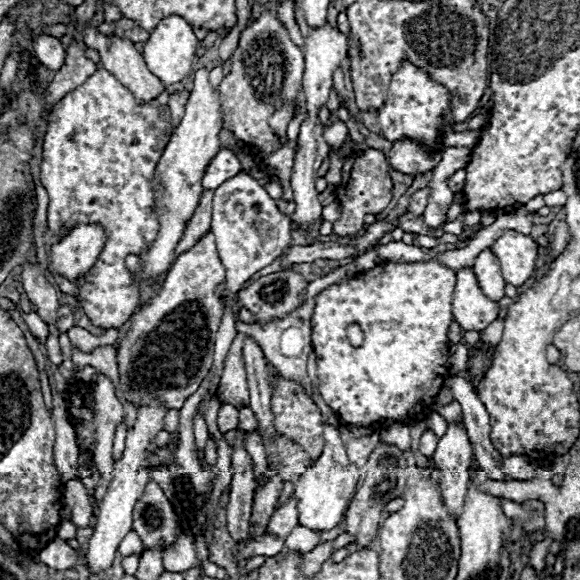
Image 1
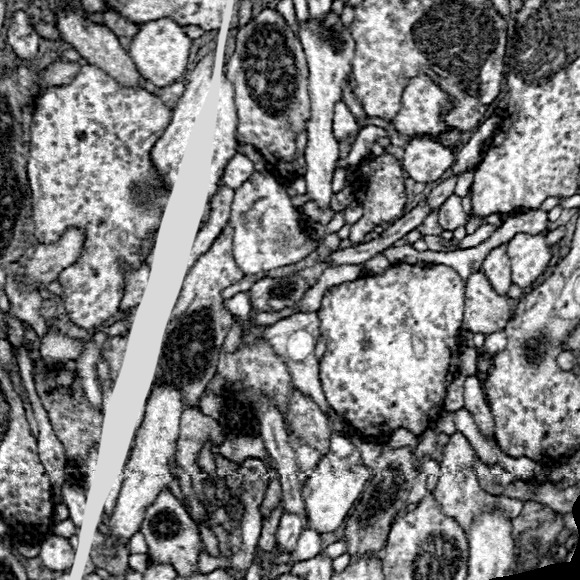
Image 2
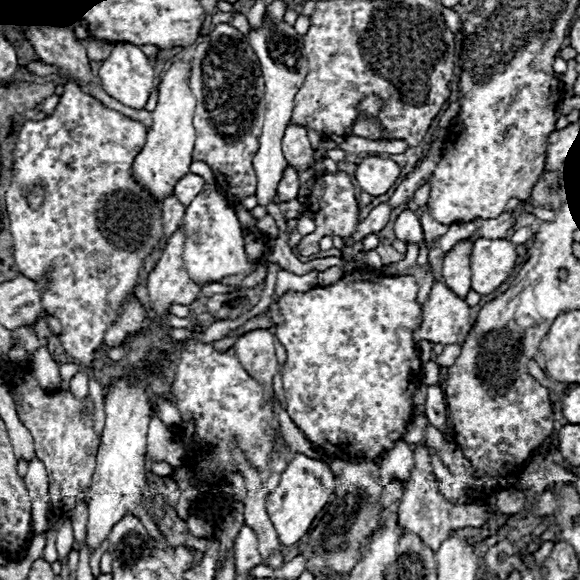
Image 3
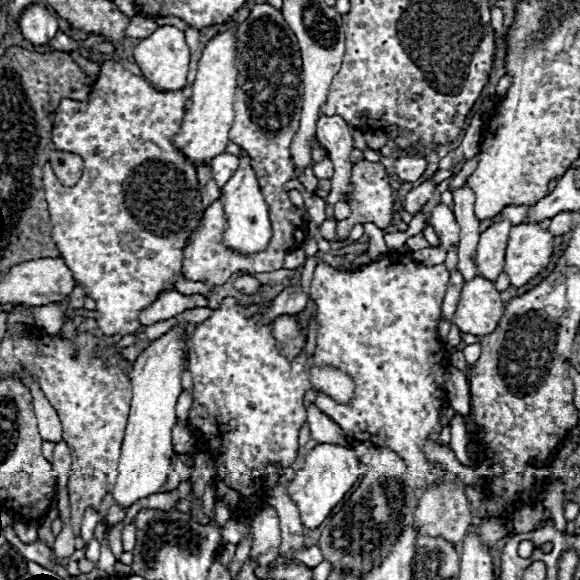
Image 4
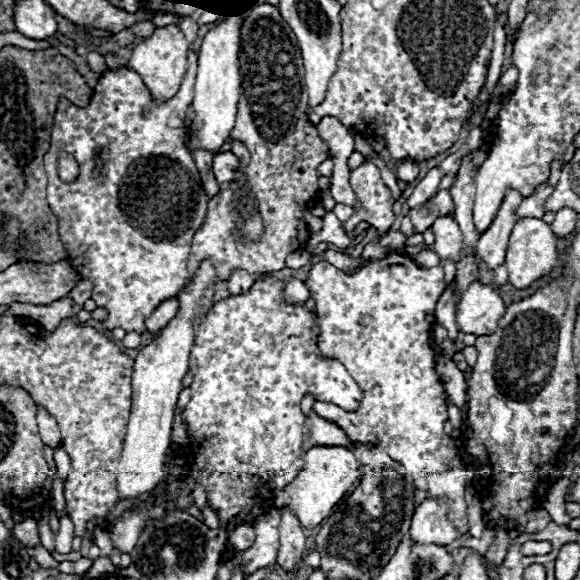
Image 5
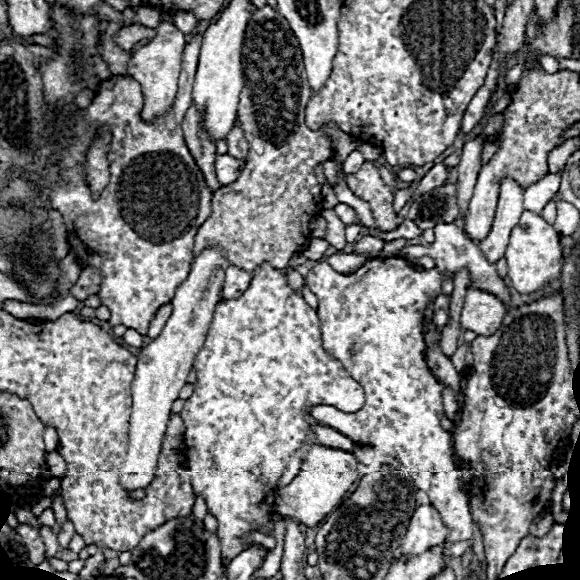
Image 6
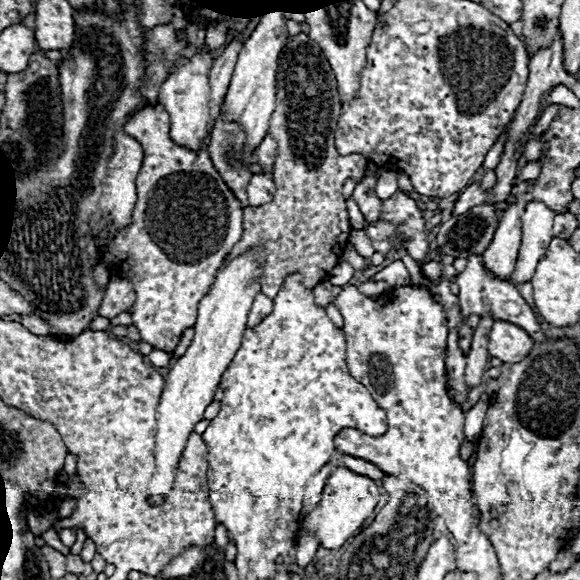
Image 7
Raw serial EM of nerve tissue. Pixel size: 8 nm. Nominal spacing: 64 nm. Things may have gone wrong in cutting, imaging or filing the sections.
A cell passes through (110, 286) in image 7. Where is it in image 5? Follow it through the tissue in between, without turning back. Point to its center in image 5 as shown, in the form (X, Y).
(81, 293)

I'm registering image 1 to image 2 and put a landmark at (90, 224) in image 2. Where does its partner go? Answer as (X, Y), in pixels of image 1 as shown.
(102, 227)

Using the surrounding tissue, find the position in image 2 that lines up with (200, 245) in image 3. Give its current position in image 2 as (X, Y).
(252, 230)

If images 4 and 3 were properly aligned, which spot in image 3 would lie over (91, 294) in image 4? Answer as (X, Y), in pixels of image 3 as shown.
(60, 317)

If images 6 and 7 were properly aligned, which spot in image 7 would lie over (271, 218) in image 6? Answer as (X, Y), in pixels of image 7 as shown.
(299, 242)

